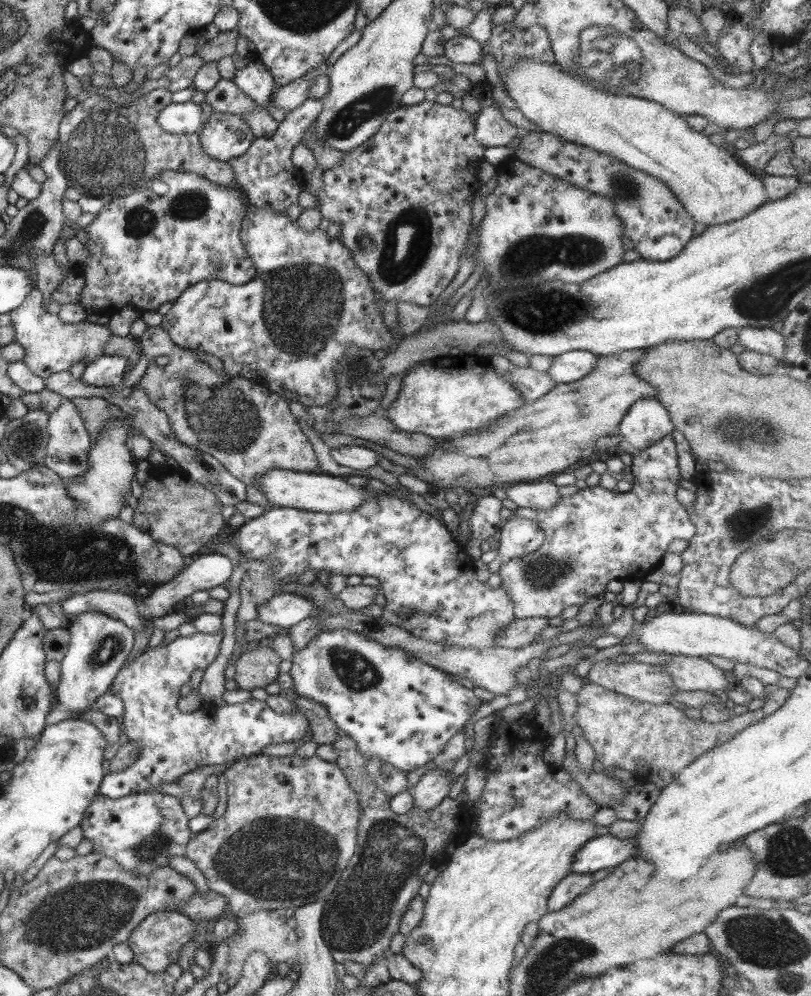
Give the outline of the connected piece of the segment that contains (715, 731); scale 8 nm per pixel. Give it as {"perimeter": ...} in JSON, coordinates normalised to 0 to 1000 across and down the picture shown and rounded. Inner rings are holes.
{"perimeter":[[[721,685],[708,697],[711,706],[709,723],[742,772],[766,771],[782,779],[798,779],[800,786],[816,792],[867,755],[901,743],[926,726],[956,715],[973,696],[974,693],[964,691],[953,694],[942,702],[938,711],[875,726],[864,721],[847,721],[837,708],[825,705],[804,708]]]}

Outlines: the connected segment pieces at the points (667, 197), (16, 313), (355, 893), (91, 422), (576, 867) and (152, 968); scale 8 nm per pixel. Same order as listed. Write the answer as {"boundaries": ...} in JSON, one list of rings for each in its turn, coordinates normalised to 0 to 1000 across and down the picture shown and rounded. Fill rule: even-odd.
{"boundaries":[[[[652,132],[642,137],[634,153],[633,158],[650,167],[665,169],[667,173],[674,173],[677,177],[684,177],[709,189],[719,189],[748,199],[771,229],[771,237],[781,244],[779,250],[790,260],[825,261],[835,257],[853,239],[855,220],[832,200],[827,190],[813,180],[768,166],[753,156],[737,154],[667,132]]],[[[44,290],[38,291],[33,296],[27,307],[18,309],[11,313],[14,326],[16,329],[16,342],[28,349],[30,357],[27,358],[27,365],[43,378],[53,382],[58,381],[63,376],[84,371],[85,368],[95,362],[101,362],[105,367],[111,365],[117,359],[126,356],[126,348],[133,343],[137,335],[131,327],[125,325],[111,325],[106,321],[79,322],[69,315],[60,315],[55,312],[57,300]]],[[[418,734],[409,747],[416,753],[413,765],[416,771],[423,775],[433,793],[443,803],[443,820],[439,828],[439,851],[434,861],[418,878],[418,884],[398,908],[396,940],[413,967],[422,968],[425,964],[430,964],[451,970],[462,969],[477,959],[482,940],[490,938],[494,921],[507,903],[515,899],[517,890],[522,887],[527,876],[545,866],[549,867],[561,851],[568,850],[575,841],[583,838],[584,823],[559,797],[546,801],[544,806],[531,813],[517,813],[509,810],[497,818],[486,817],[480,810],[480,800],[455,781],[450,773],[451,762],[443,757],[430,738]]],[[[126,398],[107,401],[90,401],[86,404],[89,404],[97,417],[100,417],[102,428],[113,443],[122,438],[122,434],[127,432],[127,426],[134,420],[147,420],[152,416]]],[[[752,838],[729,841],[711,853],[703,867],[703,877],[723,878],[755,873],[763,866],[782,860],[785,851],[779,843],[763,843]]],[[[196,915],[182,918],[166,932],[160,935],[155,949],[164,955],[165,968],[174,970],[181,976],[201,976],[211,967],[218,966],[223,950],[240,938],[242,925],[226,920],[218,915]]]]}

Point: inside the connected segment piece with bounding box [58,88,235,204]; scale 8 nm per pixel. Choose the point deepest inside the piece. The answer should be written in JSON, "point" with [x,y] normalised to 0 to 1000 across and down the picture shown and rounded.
{"point":[132,151]}

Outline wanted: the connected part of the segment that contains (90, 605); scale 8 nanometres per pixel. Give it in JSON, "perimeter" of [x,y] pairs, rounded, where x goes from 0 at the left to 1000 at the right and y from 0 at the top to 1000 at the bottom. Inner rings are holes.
{"perimeter":[[[116,591],[105,595],[91,595],[74,604],[76,615],[95,618],[115,612],[128,618],[148,622],[164,634],[176,634],[181,621],[174,620],[168,614],[168,601],[150,594],[132,591]]]}

